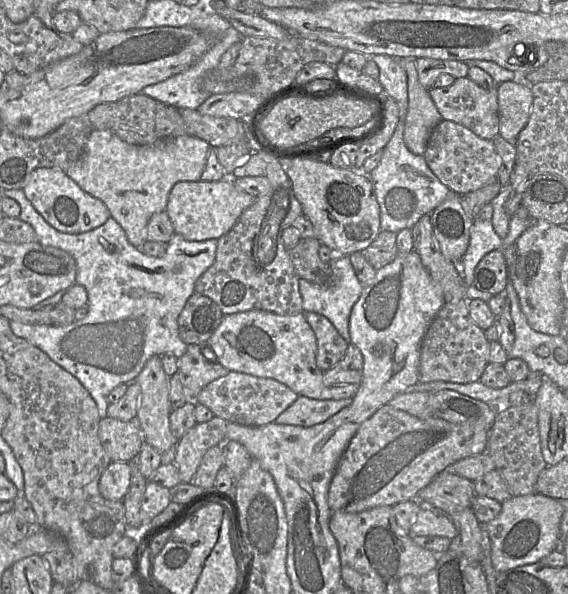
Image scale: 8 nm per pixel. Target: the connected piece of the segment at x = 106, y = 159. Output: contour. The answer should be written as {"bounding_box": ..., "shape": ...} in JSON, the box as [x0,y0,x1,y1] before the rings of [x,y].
{"bounding_box":[64,130,210,249],"shape":[[[107,130],[94,131],[82,156],[64,172],[79,187],[101,200],[124,230],[134,247],[140,249],[150,218],[166,209],[173,186],[183,181],[201,181],[210,145],[197,137],[182,135],[151,145],[133,145]]]}

